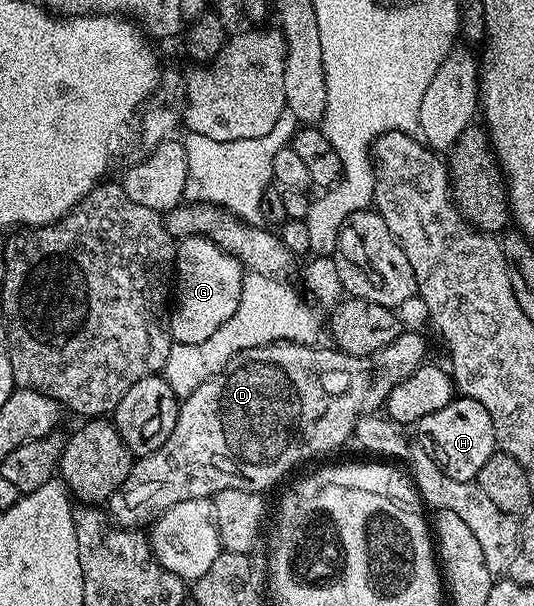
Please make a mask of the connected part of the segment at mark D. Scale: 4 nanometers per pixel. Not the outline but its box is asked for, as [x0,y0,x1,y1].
[109,331,427,530]

